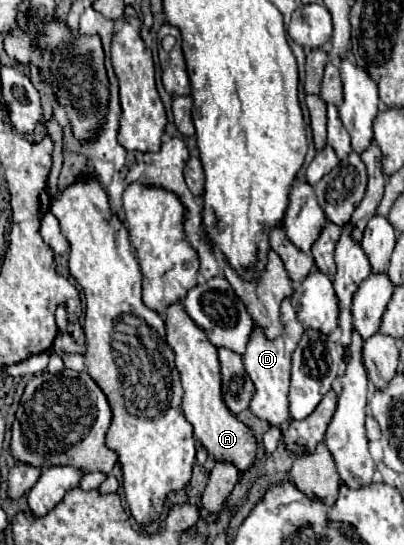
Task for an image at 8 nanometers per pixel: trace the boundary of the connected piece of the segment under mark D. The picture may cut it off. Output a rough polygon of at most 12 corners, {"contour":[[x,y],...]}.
{"contour":[[291,297],[281,303],[283,333],[253,327],[243,355],[255,383],[251,411],[289,419],[291,355],[305,327]]}

